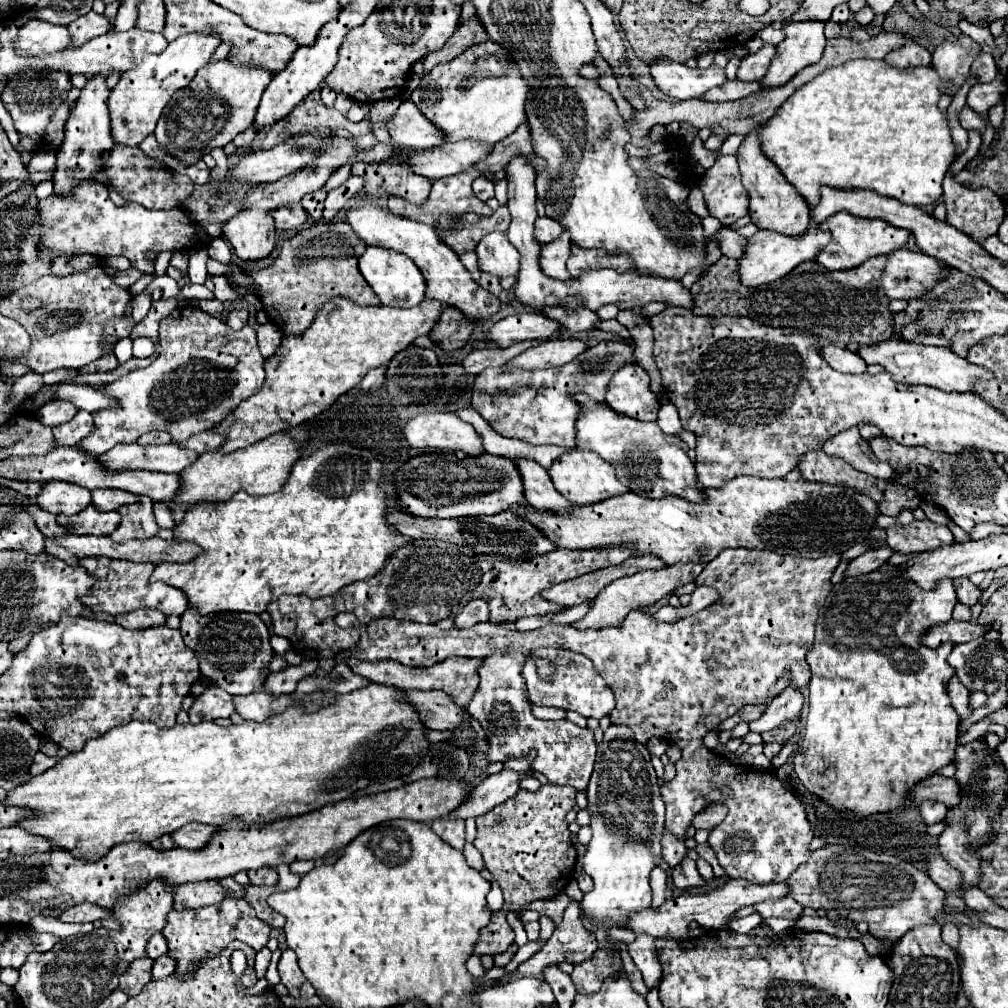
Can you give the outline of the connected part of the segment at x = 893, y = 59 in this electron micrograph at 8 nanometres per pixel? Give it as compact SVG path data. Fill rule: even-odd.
M908 41L904 47L890 53L886 57L886 63L890 63L892 67L900 67L900 69L904 69L904 67L930 67L932 55L926 47Z

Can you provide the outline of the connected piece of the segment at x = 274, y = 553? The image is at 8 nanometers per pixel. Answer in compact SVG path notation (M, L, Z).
M328 445L298 459L288 481L274 495L254 497L240 491L224 503L198 503L188 509L184 519L174 527L174 539L192 541L202 549L202 553L188 563L156 565L150 575L150 583L164 581L184 591L188 609L196 609L200 615L220 611L248 611L260 615L266 611L268 603L276 601L284 593L320 599L334 595L344 585L376 575L384 567L386 559L410 541L384 519L388 497L382 489L384 479L380 471L382 463L372 455L360 457L352 447Z

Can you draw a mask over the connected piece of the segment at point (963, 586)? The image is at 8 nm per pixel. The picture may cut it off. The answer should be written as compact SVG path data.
M956 579L954 587L958 593L958 603L962 603L966 607L974 607L982 595L980 589L970 579Z

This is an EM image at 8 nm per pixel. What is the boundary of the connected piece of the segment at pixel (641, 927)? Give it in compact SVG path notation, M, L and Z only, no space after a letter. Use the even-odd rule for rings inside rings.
M726 879L718 889L714 889L708 895L692 895L692 893L682 893L676 899L664 901L656 911L652 907L644 911L636 911L628 917L628 929L634 933L646 933L656 937L672 937L672 939L689 939L688 929L690 921L696 921L698 925L706 929L722 929L726 925L726 917L734 915L740 907L746 905L756 905L766 899L782 899L790 893L788 883L768 883L768 885L756 885L748 883L746 879Z

